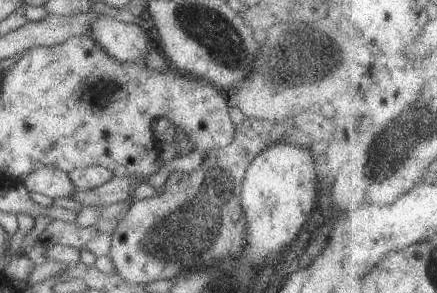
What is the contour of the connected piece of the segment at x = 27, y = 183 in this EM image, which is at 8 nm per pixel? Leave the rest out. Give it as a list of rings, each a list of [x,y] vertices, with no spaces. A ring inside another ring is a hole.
[[[45,165],[35,167],[31,173],[25,175],[21,183],[27,192],[35,192],[41,198],[46,196],[53,200],[70,198],[76,192],[65,172]]]

